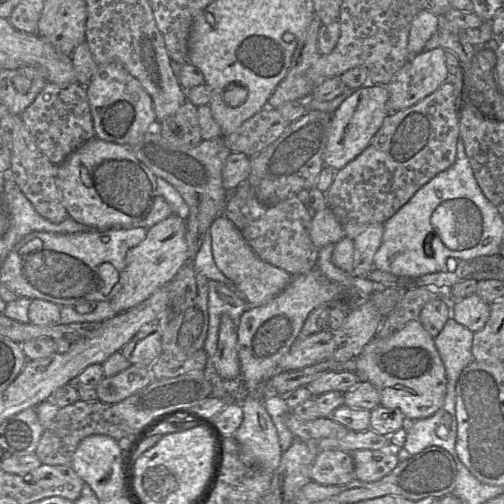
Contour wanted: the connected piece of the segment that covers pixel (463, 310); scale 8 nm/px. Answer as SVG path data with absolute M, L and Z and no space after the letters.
M477 294L450 303L450 317L473 333L484 327L489 316L490 304Z

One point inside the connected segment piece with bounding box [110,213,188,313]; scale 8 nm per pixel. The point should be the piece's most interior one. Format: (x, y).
(153, 263)

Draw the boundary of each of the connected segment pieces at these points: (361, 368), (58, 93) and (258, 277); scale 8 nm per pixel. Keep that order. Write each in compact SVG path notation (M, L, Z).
M420 320L409 321L389 337L375 336L355 358L356 371L361 381L370 382L380 394L380 406L399 409L413 420L432 416L443 405L447 377L444 364L434 339Z
M47 82L35 100L22 112L21 117L37 147L56 166L94 137L86 87L79 83L58 85Z
M224 214L212 222L210 228L212 252L218 268L235 284L251 306L262 306L279 295L291 282L293 276L260 259L241 232Z

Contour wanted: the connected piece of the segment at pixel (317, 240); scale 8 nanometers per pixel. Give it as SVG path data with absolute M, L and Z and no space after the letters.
M329 207L312 214L310 238L318 249L345 237L342 225Z

